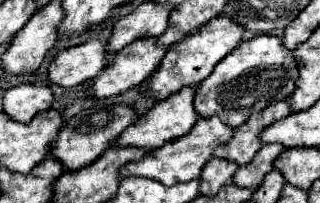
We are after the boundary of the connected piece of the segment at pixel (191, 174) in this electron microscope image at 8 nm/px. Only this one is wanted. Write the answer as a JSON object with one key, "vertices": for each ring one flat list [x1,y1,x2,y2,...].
{"vertices":[[219,116,211,118,199,118,197,124,191,128,191,132,179,140,167,142,161,148,151,150,143,160,131,162,121,170,121,176,143,176,159,180,165,186,173,186,177,182,191,182,201,176,203,166,209,162,209,158,215,156,215,150,223,144,227,144,233,136,233,130,219,120]]}

